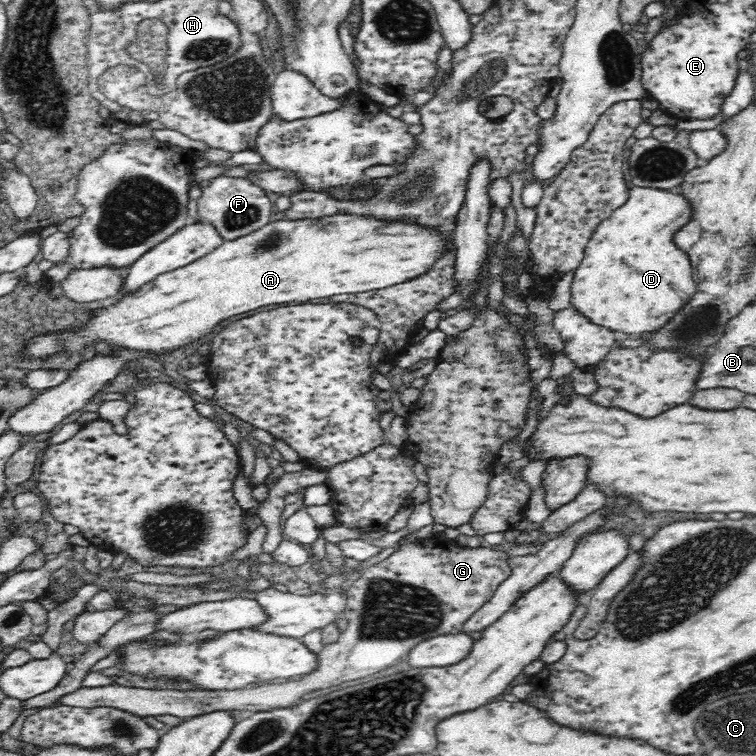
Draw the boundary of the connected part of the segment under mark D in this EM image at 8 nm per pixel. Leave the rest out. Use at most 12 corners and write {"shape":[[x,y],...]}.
{"shape":[[631,188],[574,270],[580,317],[657,333],[698,288],[671,241],[691,207]]}

